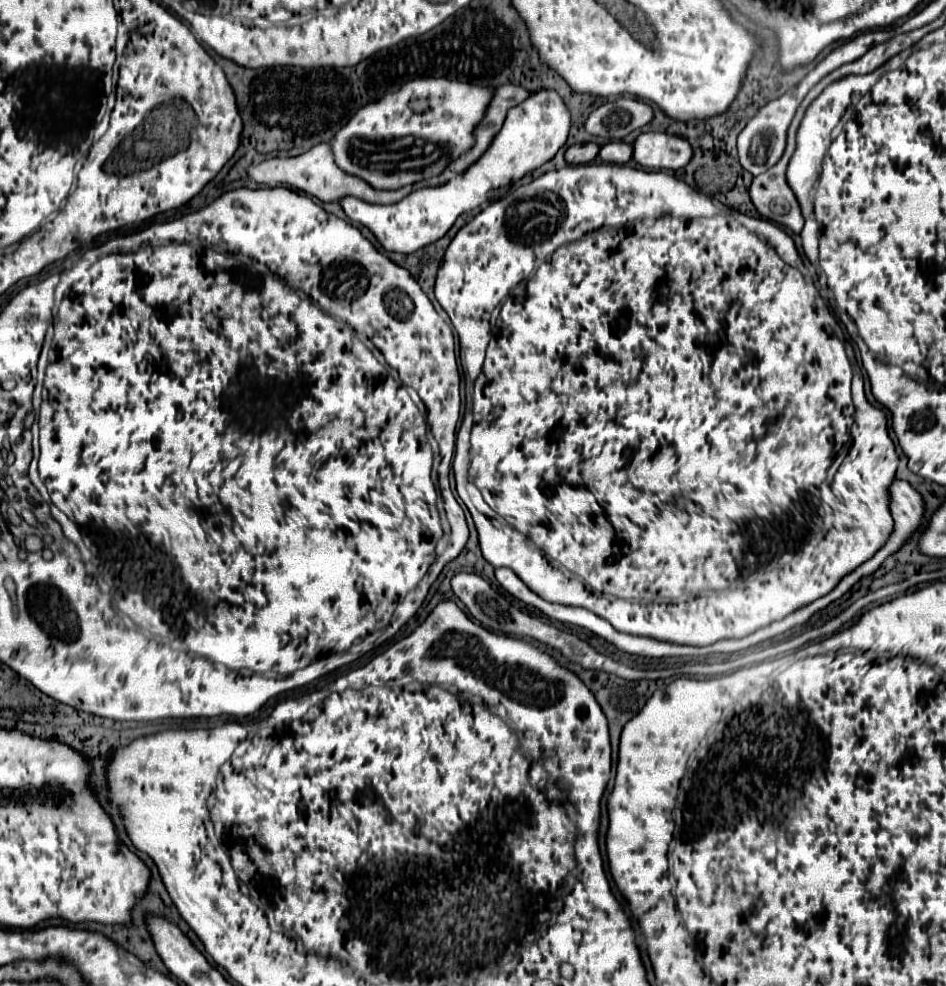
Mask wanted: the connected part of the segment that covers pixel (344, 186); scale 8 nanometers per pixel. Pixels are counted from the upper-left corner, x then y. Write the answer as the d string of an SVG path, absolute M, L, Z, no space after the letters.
M319 143L319 145L315 145L313 149L309 149L307 153L301 153L301 155L297 155L297 157L271 157L271 159L265 159L265 161L261 161L259 165L251 165L251 167L247 169L247 175L249 175L253 181L261 183L261 185L271 185L271 187L273 187L273 185L289 185L289 187L293 187L293 189L297 189L297 191L303 191L303 193L307 193L307 195L311 195L311 197L317 197L319 201L325 201L325 203L329 203L329 201L339 201L339 199L345 197L345 195L353 195L353 197L359 197L359 199L363 199L363 201L367 201L367 203L383 203L383 205L387 205L387 203L397 203L397 201L401 201L401 199L403 199L407 193L411 193L413 189L419 189L421 185L425 185L423 181L419 181L419 183L413 183L413 185L399 187L399 189L395 189L395 191L375 189L375 187L371 187L369 183L365 183L363 179L353 177L353 175L349 175L349 173L343 173L343 171L335 165L333 155L331 155L327 143Z

